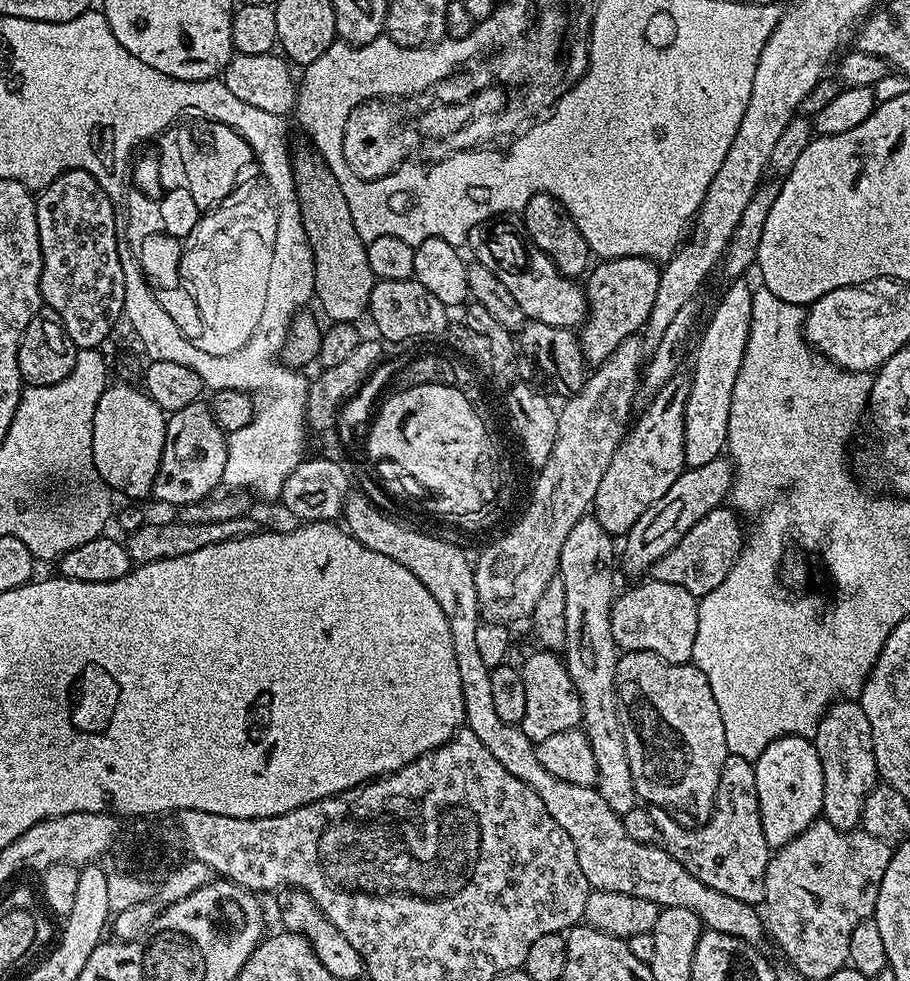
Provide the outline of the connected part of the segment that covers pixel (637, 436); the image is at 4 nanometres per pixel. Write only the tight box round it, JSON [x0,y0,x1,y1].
[591,374,691,538]

